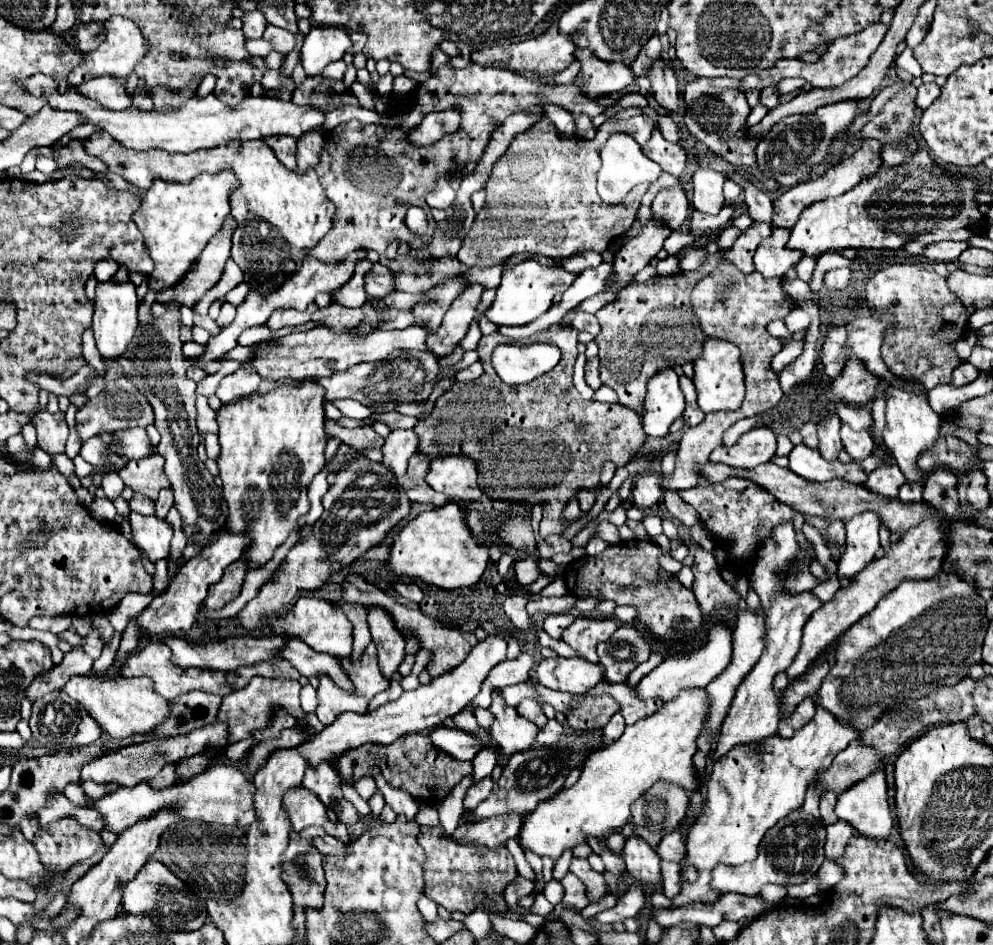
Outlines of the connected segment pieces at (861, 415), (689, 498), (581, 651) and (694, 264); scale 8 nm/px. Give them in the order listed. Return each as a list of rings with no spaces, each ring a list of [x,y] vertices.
[[[838,403],[838,407],[834,407],[834,413],[852,429],[870,429],[872,425],[872,415],[866,407],[842,407],[842,403]]]
[[[702,477],[698,479],[696,487],[680,491],[680,497],[698,511],[700,521],[716,537],[728,543],[730,555],[736,557],[738,561],[746,561],[758,549],[760,541],[772,535],[772,529],[776,525],[790,521],[794,515],[794,509],[790,505],[780,503],[778,499],[774,499],[774,495],[770,495],[756,483],[738,477],[730,477],[722,483],[710,483]]]
[[[578,617],[564,633],[562,639],[568,643],[580,657],[586,661],[598,661],[596,645],[610,639],[612,633],[618,629],[618,623],[614,619],[584,619]]]
[[[692,244],[684,246],[680,250],[680,267],[682,267],[682,271],[698,269],[706,256],[707,251],[705,247],[694,247]]]

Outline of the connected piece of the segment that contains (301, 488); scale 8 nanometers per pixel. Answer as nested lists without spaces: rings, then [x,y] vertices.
[[[304,381],[300,385],[282,385],[264,395],[240,397],[222,403],[218,409],[222,447],[218,467],[224,499],[230,509],[226,527],[234,533],[246,531],[252,537],[252,545],[246,551],[250,565],[262,567],[270,561],[294,529],[298,517],[310,509],[306,491],[326,461],[324,395],[324,387]]]

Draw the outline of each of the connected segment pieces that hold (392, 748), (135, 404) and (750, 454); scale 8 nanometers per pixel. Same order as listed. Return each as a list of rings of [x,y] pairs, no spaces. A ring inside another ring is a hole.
[[[412,733],[412,735],[402,735],[390,745],[362,745],[356,747],[354,751],[348,751],[338,759],[338,773],[348,781],[354,783],[360,777],[368,777],[372,765],[378,765],[382,769],[384,779],[388,781],[390,787],[394,789],[404,789],[408,791],[414,799],[422,799],[426,805],[438,805],[444,801],[444,797],[466,777],[472,773],[472,763],[468,761],[458,761],[450,759],[444,751],[438,751],[432,743],[430,737],[424,733]]]
[[[128,377],[110,381],[98,397],[90,399],[76,413],[76,429],[78,429],[78,435],[82,437],[82,441],[94,437],[94,435],[120,431],[120,429],[128,429],[128,427],[148,427],[152,423],[154,423],[154,413],[152,413],[148,399],[130,383]]]
[[[756,427],[744,433],[732,447],[718,447],[710,461],[726,463],[730,467],[752,469],[770,461],[776,453],[776,435],[768,427]]]

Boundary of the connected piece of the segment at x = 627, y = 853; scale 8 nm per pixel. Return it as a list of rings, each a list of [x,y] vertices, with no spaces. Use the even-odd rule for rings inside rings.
[[[630,835],[624,847],[624,861],[628,873],[640,883],[658,885],[662,881],[660,875],[660,859],[658,853],[638,835]]]

